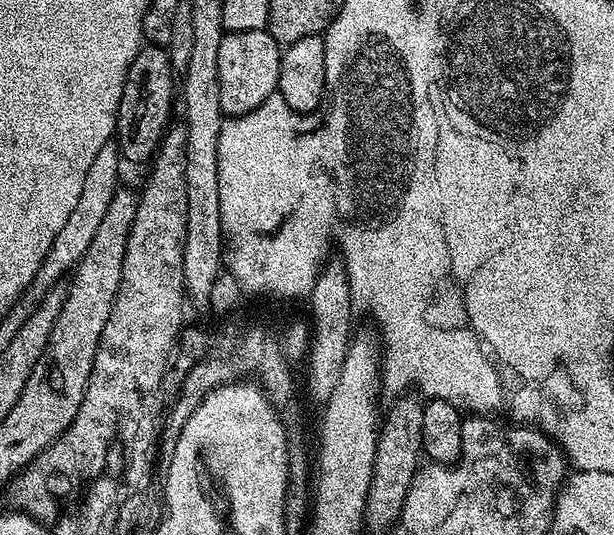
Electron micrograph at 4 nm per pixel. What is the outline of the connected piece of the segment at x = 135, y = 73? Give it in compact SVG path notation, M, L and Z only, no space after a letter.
M143 44L136 59L132 59L132 67L128 67L118 108L116 143L127 162L130 160L134 165L141 161L149 162L158 151L172 121L170 108L174 105L174 93L176 97L176 70L170 61L169 52L161 45Z

